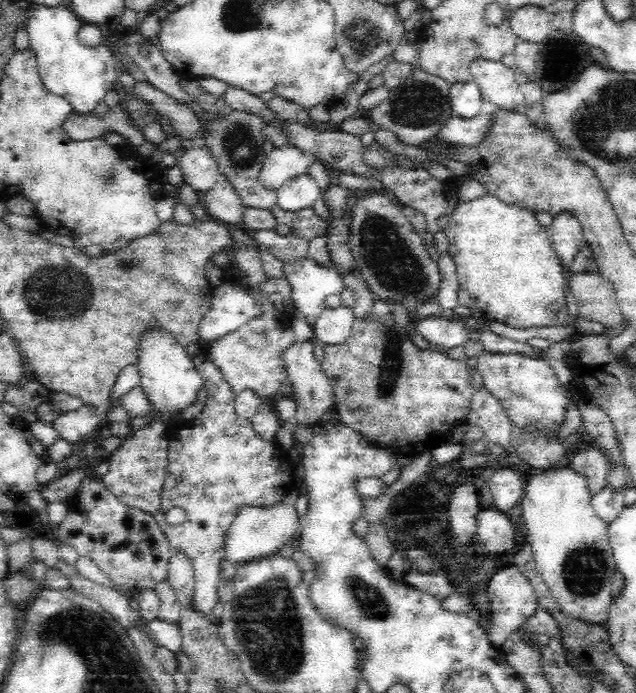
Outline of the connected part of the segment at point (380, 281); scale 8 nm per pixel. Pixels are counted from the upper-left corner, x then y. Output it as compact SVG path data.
M360 194L350 218L350 248L356 268L368 290L384 302L398 302L416 318L424 302L436 300L440 288L440 268L428 256L422 236L394 200L382 194Z

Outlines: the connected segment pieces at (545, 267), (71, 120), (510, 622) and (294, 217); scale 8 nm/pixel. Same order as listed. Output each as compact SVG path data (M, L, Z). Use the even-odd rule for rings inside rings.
M484 194L472 202L460 202L456 212L452 214L450 224L444 228L444 234L450 244L448 254L456 262L460 288L470 294L470 298L484 312L486 320L502 322L518 330L566 326L568 302L564 290L568 288L570 274L560 264L548 230L538 224L536 212L520 206L510 206L492 194Z
M114 102L114 108L110 108L104 118L96 118L94 114L68 114L64 120L62 130L72 138L74 142L86 142L86 140L98 140L106 132L118 132L122 138L130 138L132 148L138 148L146 144L146 138L142 130L130 122L122 102Z
M506 566L500 568L488 582L486 586L486 606L490 608L490 642L500 648L504 646L510 638L512 632L524 632L524 624L536 614L538 610L538 598L530 586L530 580L526 580L526 576L516 568L516 566Z
M278 204L270 210L278 224L286 224L292 228L292 234L302 238L304 242L310 242L316 236L324 236L328 230L328 222L324 222L312 208L290 212L282 210Z

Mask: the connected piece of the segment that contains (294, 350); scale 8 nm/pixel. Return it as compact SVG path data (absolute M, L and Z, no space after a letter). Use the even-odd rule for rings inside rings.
M306 340L306 342L296 342L288 352L282 354L284 366L288 370L288 380L292 384L294 396L296 396L296 420L298 426L306 426L306 428L316 428L318 422L322 420L322 416L332 410L334 406L334 390L322 370L322 364L316 362L316 344L314 340Z

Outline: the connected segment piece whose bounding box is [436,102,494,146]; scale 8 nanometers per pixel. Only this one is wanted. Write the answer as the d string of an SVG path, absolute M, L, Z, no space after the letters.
M484 102L482 112L470 120L450 116L448 122L442 124L442 130L436 134L436 138L452 142L456 146L476 146L484 140L484 136L492 128L492 114L494 114L494 104Z

